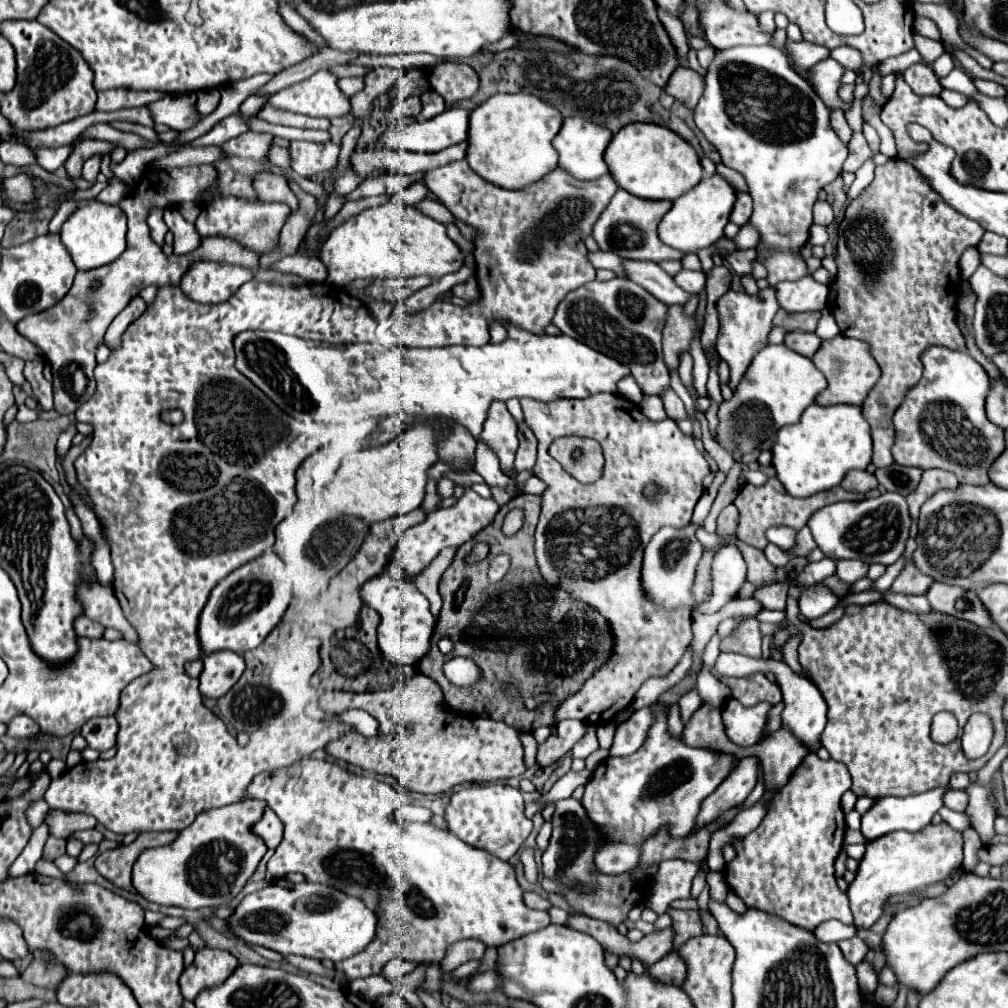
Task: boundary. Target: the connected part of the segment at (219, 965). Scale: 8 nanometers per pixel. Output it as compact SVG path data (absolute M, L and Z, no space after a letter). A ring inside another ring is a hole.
M211 948L197 950L195 962L181 974L179 980L181 994L187 1000L195 1002L195 998L203 990L223 984L237 966L239 966L237 958L225 950L211 950Z

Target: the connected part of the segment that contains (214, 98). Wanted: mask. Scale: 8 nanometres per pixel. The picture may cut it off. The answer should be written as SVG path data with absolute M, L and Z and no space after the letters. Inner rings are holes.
M217 88L201 90L197 92L197 108L203 116L211 114L219 104L219 91Z

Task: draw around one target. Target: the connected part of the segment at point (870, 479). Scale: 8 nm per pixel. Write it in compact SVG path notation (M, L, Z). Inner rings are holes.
M851 470L843 478L841 486L851 492L869 492L869 490L877 488L877 478L865 470Z

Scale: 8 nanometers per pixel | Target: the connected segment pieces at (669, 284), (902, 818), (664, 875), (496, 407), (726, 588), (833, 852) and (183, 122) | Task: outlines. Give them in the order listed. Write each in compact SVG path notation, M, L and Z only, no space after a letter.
M625 260L627 266L627 274L633 282L637 282L639 286L643 286L649 294L653 294L657 300L661 300L665 306L673 306L673 304L687 304L691 300L693 294L685 292L681 286L677 286L673 282L673 278L659 268L659 264L655 262L631 262Z
M947 788L943 790L929 790L917 796L907 796L907 798L895 798L895 796L887 796L887 798L877 798L875 804L861 816L861 832L867 840L875 840L883 834L895 832L895 830L907 830L907 832L919 832L921 828L925 828L933 814L943 806L943 794Z
M667 860L659 864L659 872L651 886L651 894L646 907L663 914L669 904L677 898L689 898L691 880L699 872L703 862L687 862L683 860Z
M493 402L487 410L487 420L483 424L481 438L497 452L503 472L511 478L517 476L513 474L513 458L519 446L517 432L517 424L507 412L505 402Z
M735 546L721 548L713 558L713 568L711 568L713 596L711 602L701 604L701 610L713 614L719 608L723 608L731 598L735 598L735 594L745 582L745 572L747 566L741 552Z
M809 752L801 766L795 770L787 786L775 796L771 812L745 840L735 842L737 858L727 864L725 880L729 888L751 908L763 908L791 924L815 930L825 920L839 920L853 924L847 895L835 882L835 858L843 848L843 836L847 830L845 814L841 810L841 796L851 788L851 774L845 764L837 760L821 760L815 752Z
M169 94L163 100L147 104L155 124L167 124L175 130L189 130L199 124L195 94Z

